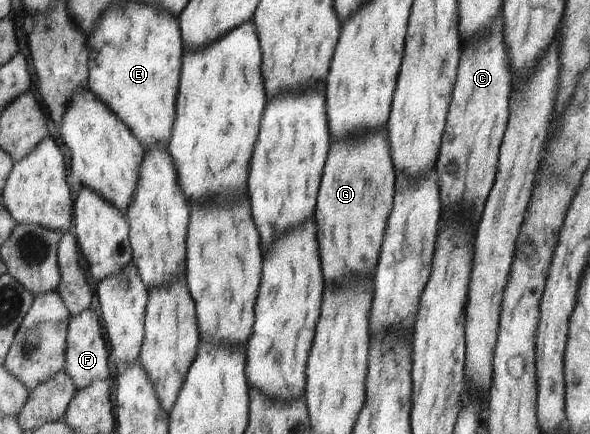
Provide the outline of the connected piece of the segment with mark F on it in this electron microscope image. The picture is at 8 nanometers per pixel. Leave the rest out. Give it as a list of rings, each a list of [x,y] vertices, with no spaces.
[[[86,310],[71,318],[69,325],[69,344],[67,349],[66,371],[73,378],[77,389],[86,389],[94,381],[110,379],[110,351],[106,345],[107,339],[102,335],[100,317],[94,311]]]

